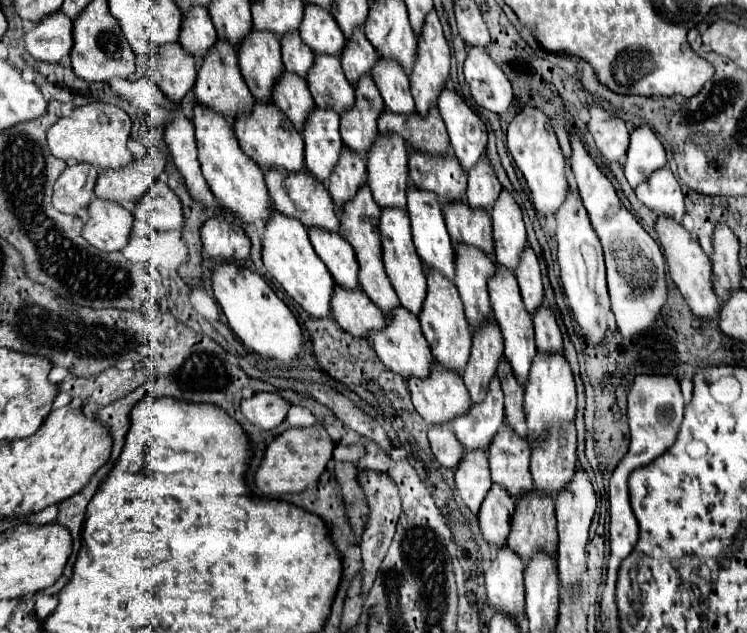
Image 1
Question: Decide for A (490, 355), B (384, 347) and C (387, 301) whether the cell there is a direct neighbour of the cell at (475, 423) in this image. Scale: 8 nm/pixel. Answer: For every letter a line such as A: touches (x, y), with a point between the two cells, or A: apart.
A: touches (486, 394)
B: apart
C: apart

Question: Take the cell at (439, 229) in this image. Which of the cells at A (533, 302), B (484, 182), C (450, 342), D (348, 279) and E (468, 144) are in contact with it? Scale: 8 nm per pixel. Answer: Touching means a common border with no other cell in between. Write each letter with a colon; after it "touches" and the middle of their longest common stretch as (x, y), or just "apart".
A: apart
B: apart
C: touches (441, 275)
D: apart
E: apart

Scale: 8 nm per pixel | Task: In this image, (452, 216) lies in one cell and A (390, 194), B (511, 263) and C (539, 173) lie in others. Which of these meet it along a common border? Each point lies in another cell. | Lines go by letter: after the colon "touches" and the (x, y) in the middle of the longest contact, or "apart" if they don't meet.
A: apart
B: touches (492, 233)
C: apart

